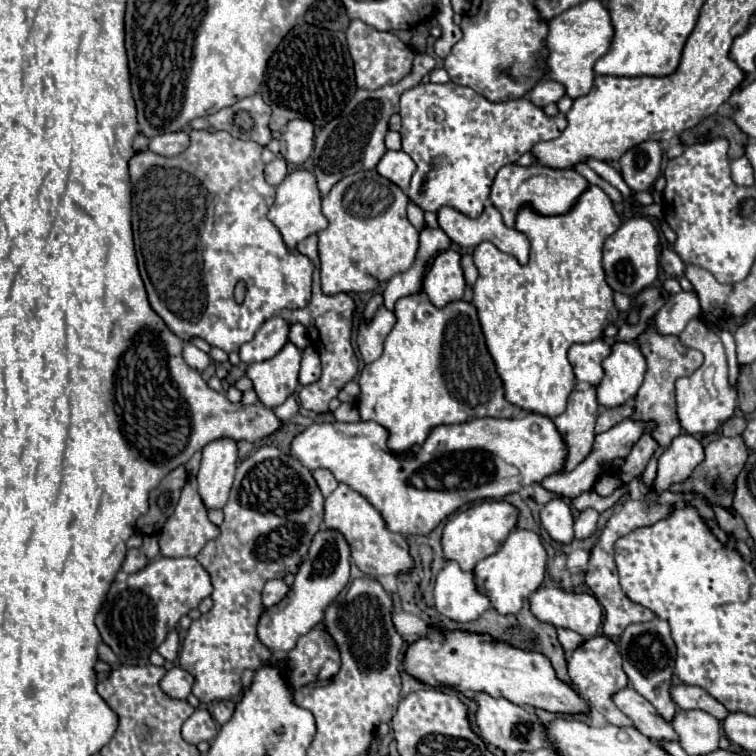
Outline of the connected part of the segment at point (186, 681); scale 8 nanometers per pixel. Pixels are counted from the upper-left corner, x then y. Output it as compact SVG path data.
M178 666L168 670L166 676L160 680L162 692L168 694L170 698L176 698L176 700L186 700L186 696L192 690L192 684L194 684L194 678L186 670L182 670Z

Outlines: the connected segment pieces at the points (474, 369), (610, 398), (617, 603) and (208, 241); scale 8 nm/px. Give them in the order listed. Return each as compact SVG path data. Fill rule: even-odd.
M424 292L416 296L404 296L396 302L396 326L388 334L384 342L384 352L378 360L364 366L358 384L360 396L356 400L356 408L360 420L378 422L388 430L388 450L396 456L410 454L414 448L424 444L432 428L440 424L462 424L472 418L514 418L522 414L520 408L512 406L504 398L502 380L496 374L494 362L488 354L484 334L478 322L476 308L464 300L452 302L444 308L436 308Z
M618 342L602 362L604 378L596 386L596 400L604 408L618 408L634 398L646 372L646 360L636 344Z
M650 504L648 514L644 514L644 508L636 508L634 514L628 514L628 518L634 520L634 522L626 522L626 508L624 508L624 512L622 512L622 506L620 506L620 510L614 508L614 514L612 514L612 518L608 520L608 526L601 531L598 544L594 546L594 550L592 550L592 554L590 554L590 560L588 560L586 584L588 584L588 588L592 590L592 594L596 596L596 600L600 602L600 606L604 608L602 632L604 632L604 636L614 638L614 640L624 632L624 628L626 628L628 624L648 622L648 620L654 618L654 612L652 612L652 610L648 610L648 608L640 606L640 604L634 604L632 600L628 600L628 596L624 596L624 592L622 592L622 588L620 588L620 582L618 582L618 570L616 570L613 548L614 542L617 541L620 536L628 534L632 528L650 526L650 524L656 522L656 518L662 520L662 518L670 516L672 510L674 510L674 506L658 506L658 512L656 512L654 508L656 508L656 504Z
M190 130L190 146L186 148L186 152L182 152L180 156L158 156L150 150L146 152L138 152L132 156L130 160L130 180L132 180L132 228L134 228L134 244L136 244L136 256L138 256L138 268L142 274L142 280L146 284L146 292L148 292L148 300L154 308L154 312L168 324L168 328L180 336L182 340L190 340L192 336L200 336L204 338L210 346L218 346L224 352L234 352L238 350L242 344L250 342L252 336L256 334L256 330L276 312L284 310L284 308L304 308L310 300L310 286L312 286L312 264L306 256L300 256L300 252L292 252L278 228L268 220L268 208L274 204L274 194L276 190L264 180L264 162L262 162L262 146L250 140L238 140L232 138L228 132L208 132L208 130ZM238 280L246 282L246 298L242 304L238 304L234 300L234 286Z

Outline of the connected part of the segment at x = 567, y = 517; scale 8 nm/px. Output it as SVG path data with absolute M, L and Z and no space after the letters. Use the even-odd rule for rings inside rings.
M550 500L540 512L540 520L552 540L560 544L570 544L574 540L574 518L570 506L564 500Z

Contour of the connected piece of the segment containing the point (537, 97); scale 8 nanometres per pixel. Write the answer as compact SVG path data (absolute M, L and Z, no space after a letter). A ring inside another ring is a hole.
M550 80L538 82L530 90L530 102L540 106L540 108L550 104L550 102L558 102L562 96L564 96L564 88L560 88L560 84L552 84Z

